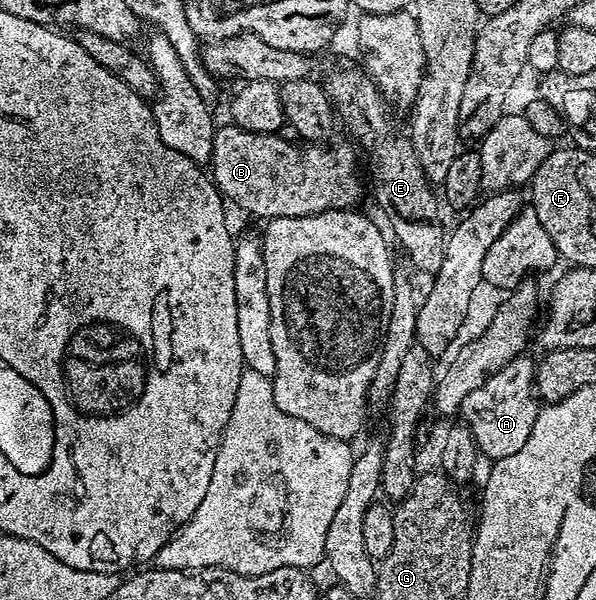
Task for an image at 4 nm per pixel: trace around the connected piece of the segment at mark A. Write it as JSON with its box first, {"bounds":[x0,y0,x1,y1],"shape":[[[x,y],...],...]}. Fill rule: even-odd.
{"bounds":[459,356,541,460],"shape":[[[517,356],[502,369],[495,370],[481,386],[470,392],[470,396],[466,396],[466,400],[462,400],[459,417],[464,417],[461,418],[463,425],[470,428],[477,451],[483,457],[485,454],[488,460],[511,456],[526,444],[526,440],[530,440],[541,407],[536,385],[537,369],[537,363],[531,362],[528,356]]]}

